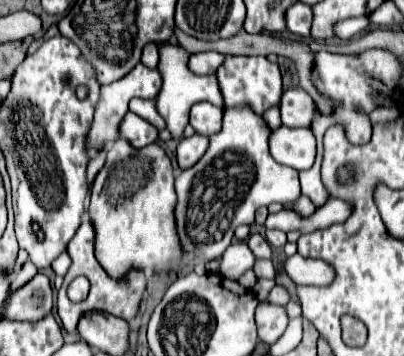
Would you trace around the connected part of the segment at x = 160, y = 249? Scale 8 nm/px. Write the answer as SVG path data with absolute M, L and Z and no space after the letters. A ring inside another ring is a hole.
M116 139L116 143L112 143L108 151L104 169L94 179L90 205L88 205L88 215L96 227L96 259L108 271L110 277L122 277L132 267L160 273L160 271L170 271L176 265L180 265L184 253L176 235L174 205L176 205L174 171L164 149L152 143L136 151L130 147L126 139Z

